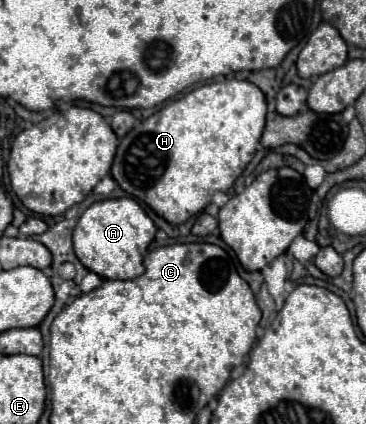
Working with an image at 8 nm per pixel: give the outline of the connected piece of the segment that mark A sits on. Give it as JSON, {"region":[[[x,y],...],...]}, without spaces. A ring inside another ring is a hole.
{"region":[[[108,198],[94,202],[78,218],[74,228],[74,252],[78,260],[92,272],[110,280],[132,280],[142,276],[142,258],[156,234],[156,224],[146,210],[132,198]]]}

